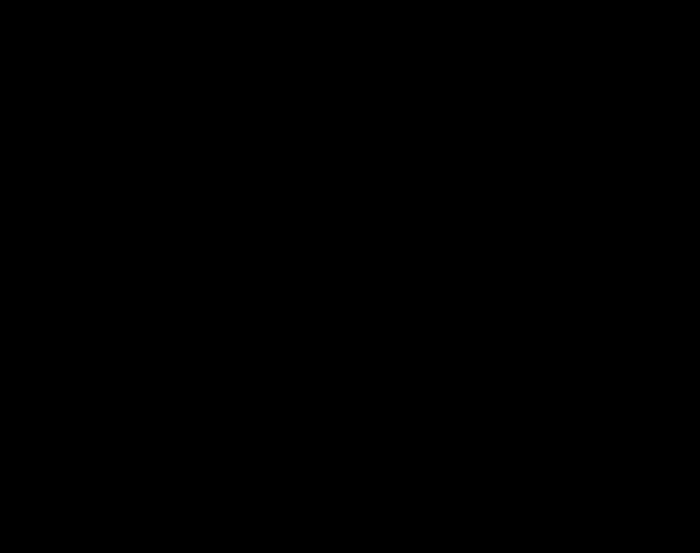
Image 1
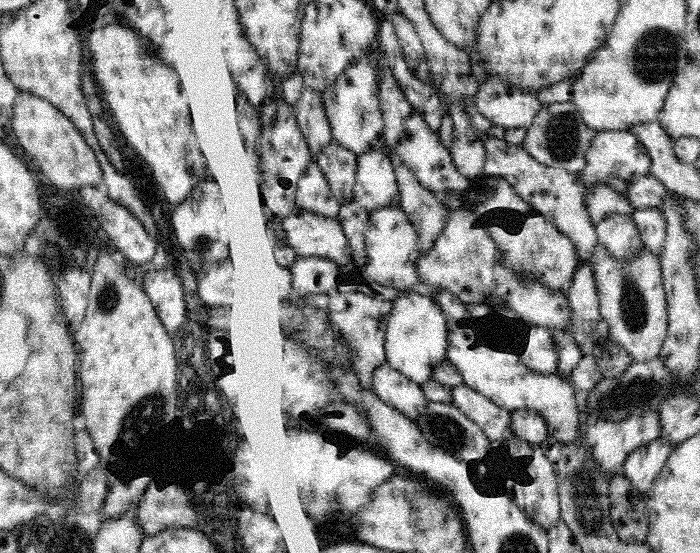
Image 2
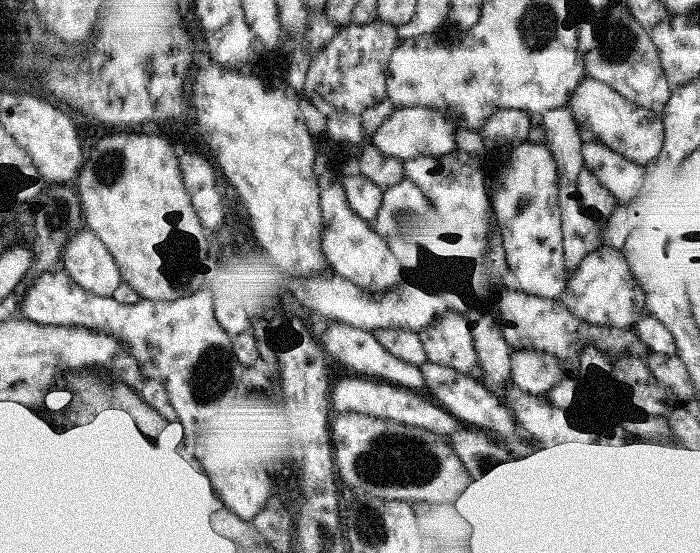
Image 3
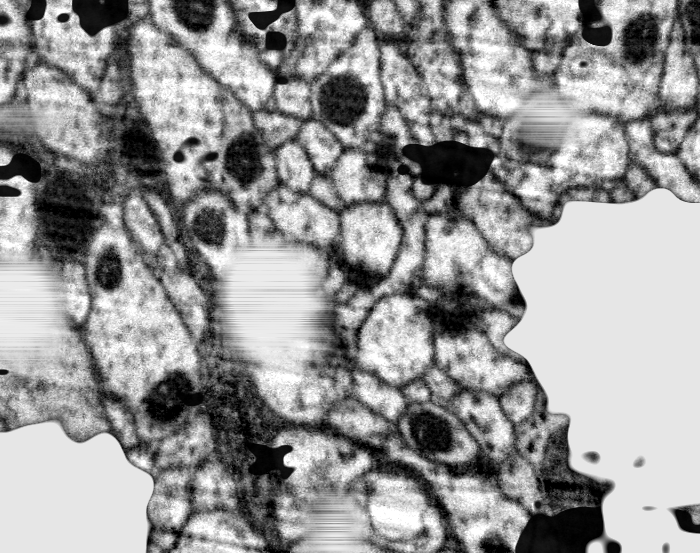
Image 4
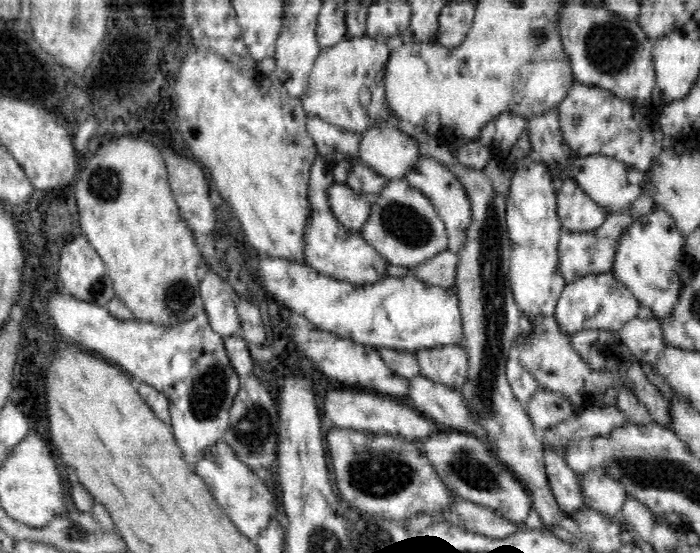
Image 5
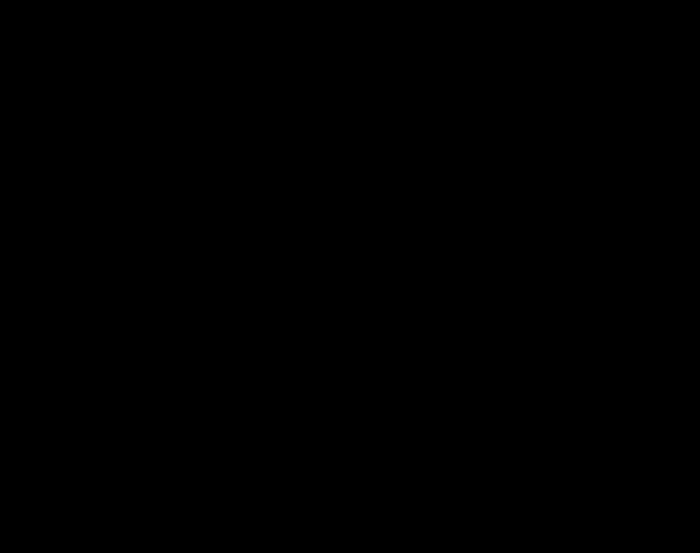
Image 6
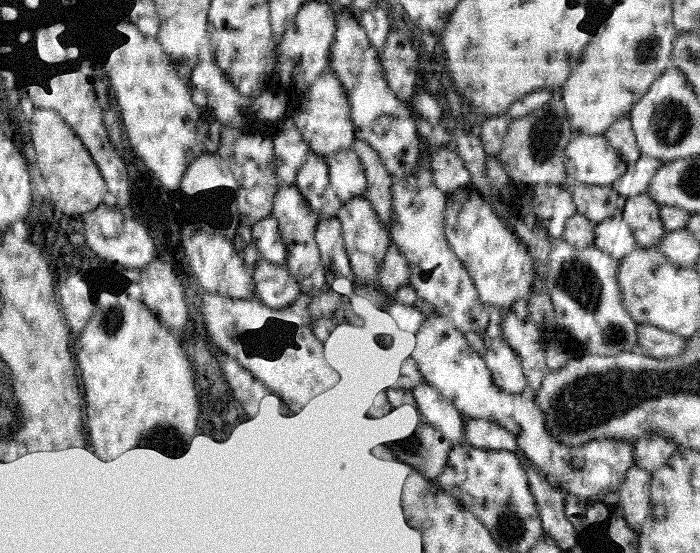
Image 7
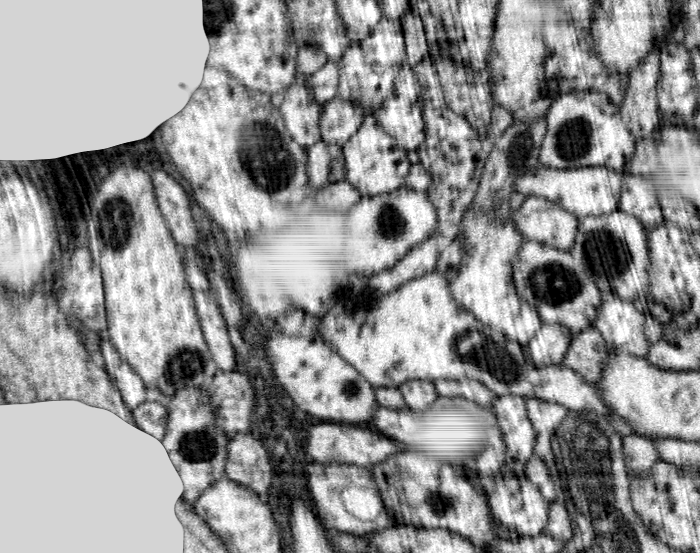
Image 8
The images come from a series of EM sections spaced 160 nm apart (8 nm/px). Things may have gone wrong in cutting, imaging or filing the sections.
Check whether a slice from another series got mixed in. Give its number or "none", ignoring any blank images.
none

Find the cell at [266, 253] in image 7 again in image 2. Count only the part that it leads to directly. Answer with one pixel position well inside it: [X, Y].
[313, 236]

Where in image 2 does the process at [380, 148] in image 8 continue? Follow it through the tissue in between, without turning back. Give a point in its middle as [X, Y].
[376, 187]

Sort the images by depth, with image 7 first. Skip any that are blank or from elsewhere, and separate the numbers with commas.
7, 2, 4, 8, 5, 3

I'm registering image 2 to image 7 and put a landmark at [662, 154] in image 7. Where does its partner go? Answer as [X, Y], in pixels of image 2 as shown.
[688, 152]

